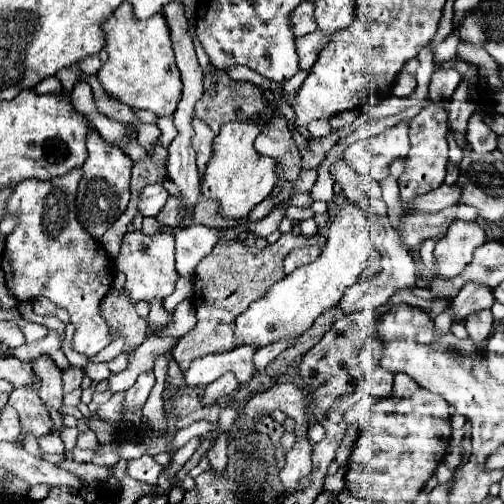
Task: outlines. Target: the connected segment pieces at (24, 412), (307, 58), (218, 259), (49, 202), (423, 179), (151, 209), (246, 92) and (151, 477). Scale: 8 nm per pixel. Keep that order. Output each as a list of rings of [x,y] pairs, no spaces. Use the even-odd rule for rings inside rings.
[[[33,373],[33,381],[35,383],[19,387],[9,395],[9,405],[15,407],[15,411],[21,417],[22,431],[15,441],[18,447],[23,446],[25,433],[33,433],[35,437],[41,437],[41,435],[49,433],[49,427],[51,427],[49,413],[37,395],[39,385],[41,385],[41,379],[37,373]]]
[[[315,31],[303,37],[297,37],[297,53],[299,53],[299,67],[301,69],[311,69],[317,55],[321,53],[321,49],[327,45],[327,41],[331,41],[331,33],[323,33],[323,31]]]
[[[292,232],[282,234],[278,241],[265,247],[265,249],[255,249],[249,251],[241,241],[229,241],[229,243],[219,243],[215,249],[201,259],[201,263],[195,269],[193,277],[193,305],[197,311],[197,323],[195,327],[185,333],[179,343],[173,347],[171,357],[177,361],[179,369],[185,373],[189,363],[197,357],[203,355],[217,355],[235,349],[237,337],[233,333],[235,329],[235,317],[239,317],[247,307],[265,297],[267,289],[279,281],[283,273],[283,259],[294,249],[307,245],[325,245],[325,239],[321,235],[310,237],[299,235]]]
[[[75,167],[63,177],[47,181],[25,179],[15,187],[7,211],[19,215],[19,225],[5,239],[1,267],[5,271],[5,283],[17,301],[47,297],[67,309],[75,325],[75,351],[93,357],[113,341],[113,333],[101,315],[101,299],[113,283],[113,261],[103,245],[87,235],[77,221],[75,195],[81,177],[83,167]],[[45,221],[55,221],[57,229],[47,229],[43,225]]]
[[[435,103],[435,105],[427,105],[425,109],[421,109],[419,115],[415,115],[409,121],[409,139],[411,139],[411,151],[407,155],[407,163],[405,163],[405,173],[399,177],[399,191],[401,191],[401,201],[411,205],[419,195],[429,193],[431,189],[439,187],[445,179],[445,163],[447,163],[447,141],[445,141],[445,133],[447,133],[447,113],[445,109]]]
[[[165,177],[163,181],[155,183],[155,185],[147,185],[143,191],[141,191],[141,197],[139,197],[139,213],[145,215],[145,217],[155,217],[163,205],[167,203],[169,199],[169,193],[167,189],[163,187],[163,183],[169,181],[169,177]]]
[[[219,71],[219,75],[205,75],[205,95],[195,105],[195,115],[219,133],[219,127],[229,121],[257,117],[263,105],[267,103],[261,89],[247,81],[233,81]]]
[[[143,455],[139,459],[131,459],[127,463],[127,473],[133,479],[149,483],[149,485],[157,485],[157,479],[159,479],[161,471],[163,471],[163,467],[159,463],[155,463],[155,459],[149,457],[149,455]]]

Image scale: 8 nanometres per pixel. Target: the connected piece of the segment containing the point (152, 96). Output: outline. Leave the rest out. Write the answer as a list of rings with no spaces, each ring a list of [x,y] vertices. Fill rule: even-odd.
[[[121,3],[111,19],[105,23],[107,31],[107,63],[99,69],[97,79],[103,89],[121,103],[135,109],[149,109],[155,115],[167,115],[177,109],[181,101],[181,77],[173,59],[173,45],[167,19],[157,13],[149,19],[135,19],[131,3]]]

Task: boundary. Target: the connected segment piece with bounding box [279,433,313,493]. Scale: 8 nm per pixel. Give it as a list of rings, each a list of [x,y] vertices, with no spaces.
[[[305,433],[299,435],[295,439],[295,445],[291,447],[291,451],[287,451],[285,465],[279,473],[285,493],[293,493],[299,485],[299,479],[311,471],[311,453],[313,453],[313,443],[309,441],[309,437]]]

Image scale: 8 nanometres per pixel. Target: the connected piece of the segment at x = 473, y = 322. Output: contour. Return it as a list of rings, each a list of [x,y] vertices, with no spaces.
[[[483,309],[483,311],[477,311],[473,315],[469,315],[465,319],[465,327],[467,327],[467,333],[469,337],[475,341],[475,345],[483,345],[483,339],[493,331],[493,315],[491,315],[491,309]]]

